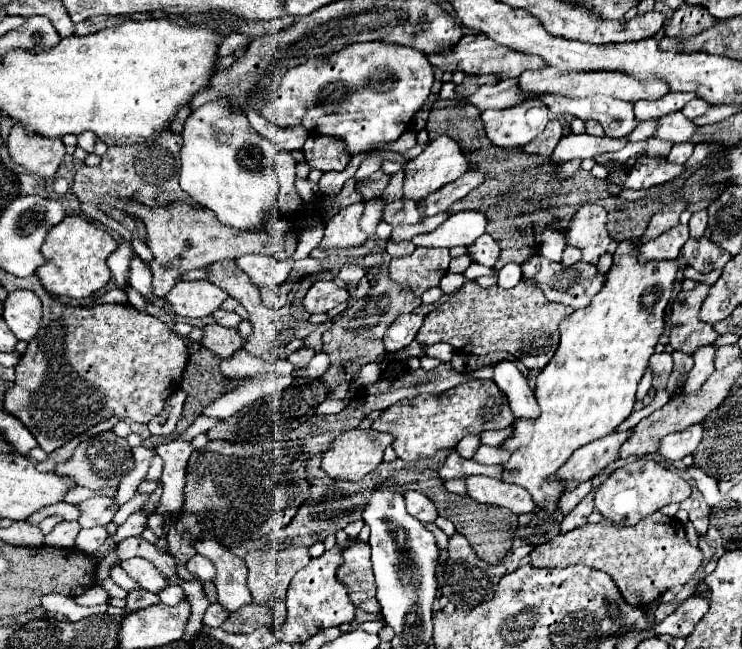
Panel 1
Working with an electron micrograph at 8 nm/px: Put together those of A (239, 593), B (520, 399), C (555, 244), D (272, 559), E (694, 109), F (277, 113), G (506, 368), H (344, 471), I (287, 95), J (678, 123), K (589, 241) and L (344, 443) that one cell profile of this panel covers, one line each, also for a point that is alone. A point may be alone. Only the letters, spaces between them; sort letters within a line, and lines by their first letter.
A
B G
C
D
E
F I
H L
J
K

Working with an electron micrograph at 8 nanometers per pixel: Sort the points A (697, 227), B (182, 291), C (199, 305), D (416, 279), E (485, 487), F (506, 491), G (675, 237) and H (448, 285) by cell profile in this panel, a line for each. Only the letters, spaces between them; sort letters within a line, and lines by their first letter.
A
B C
D
E F
G
H

